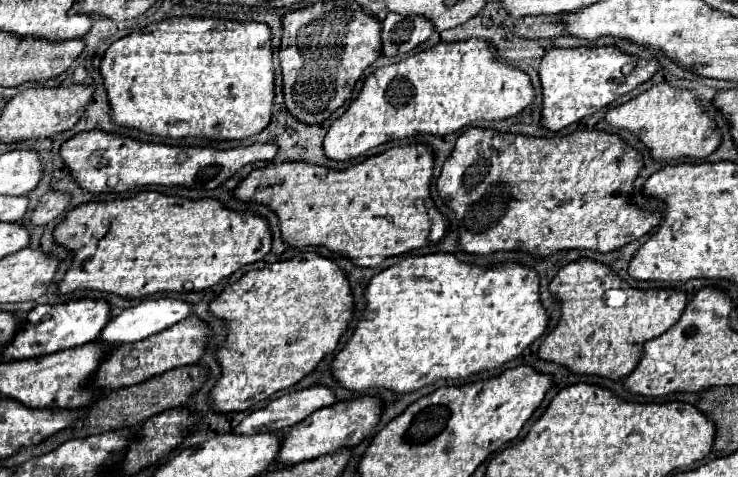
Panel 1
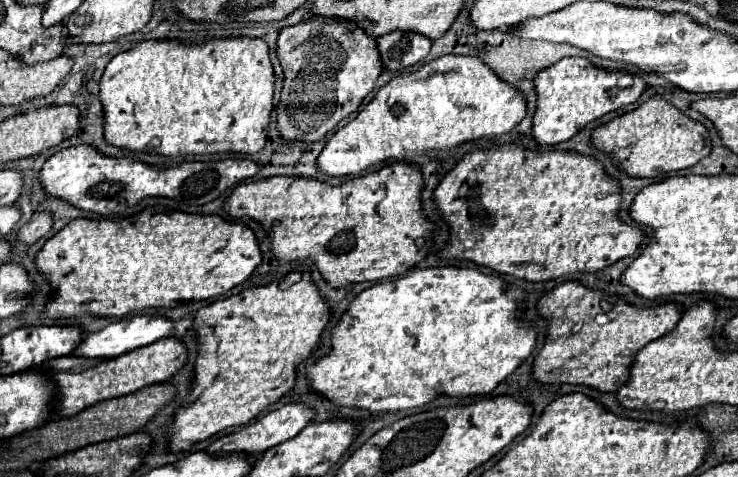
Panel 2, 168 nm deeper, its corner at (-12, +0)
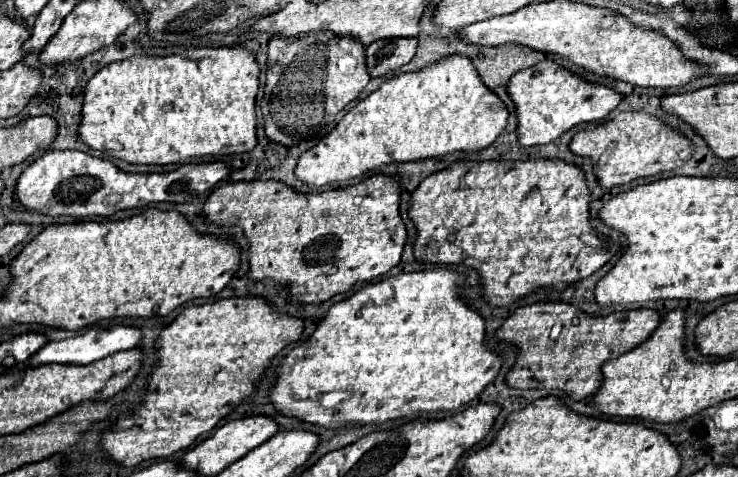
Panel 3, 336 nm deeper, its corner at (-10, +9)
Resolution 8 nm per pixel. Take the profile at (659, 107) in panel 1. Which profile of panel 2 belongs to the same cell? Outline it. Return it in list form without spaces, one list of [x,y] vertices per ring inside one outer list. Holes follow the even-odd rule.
[[[654,95],[640,107],[602,123],[592,133],[592,143],[606,153],[613,147],[611,154],[619,170],[632,177],[662,177],[670,171],[688,169],[712,153],[712,137],[708,129],[676,109],[662,95]]]

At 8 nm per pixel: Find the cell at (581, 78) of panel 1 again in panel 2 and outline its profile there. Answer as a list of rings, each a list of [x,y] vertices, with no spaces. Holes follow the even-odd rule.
[[[564,57],[556,65],[550,65],[548,69],[540,71],[540,77],[536,77],[538,111],[534,115],[532,125],[534,139],[542,145],[556,145],[568,141],[576,135],[578,129],[582,129],[590,121],[634,103],[644,93],[646,83],[636,77],[634,85],[620,89],[616,83],[622,75],[624,71],[598,69],[584,57]]]

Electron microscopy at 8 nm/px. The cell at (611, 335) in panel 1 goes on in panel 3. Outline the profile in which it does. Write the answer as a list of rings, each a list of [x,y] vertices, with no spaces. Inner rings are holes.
[[[540,302],[540,304],[532,304],[532,306],[520,306],[514,310],[512,316],[506,318],[506,322],[496,330],[496,338],[500,342],[508,342],[512,346],[516,346],[520,352],[516,356],[514,366],[510,368],[510,372],[506,374],[506,384],[510,388],[546,388],[546,390],[564,390],[566,396],[570,396],[572,400],[584,400],[590,398],[598,386],[602,384],[602,372],[600,366],[610,360],[610,358],[618,358],[626,352],[630,352],[632,348],[636,348],[638,344],[642,344],[660,324],[662,316],[654,310],[630,310],[630,312],[614,312],[602,318],[592,318],[584,312],[580,312],[578,308],[564,304],[564,302]],[[560,324],[560,334],[556,338],[552,338],[552,328]]]

